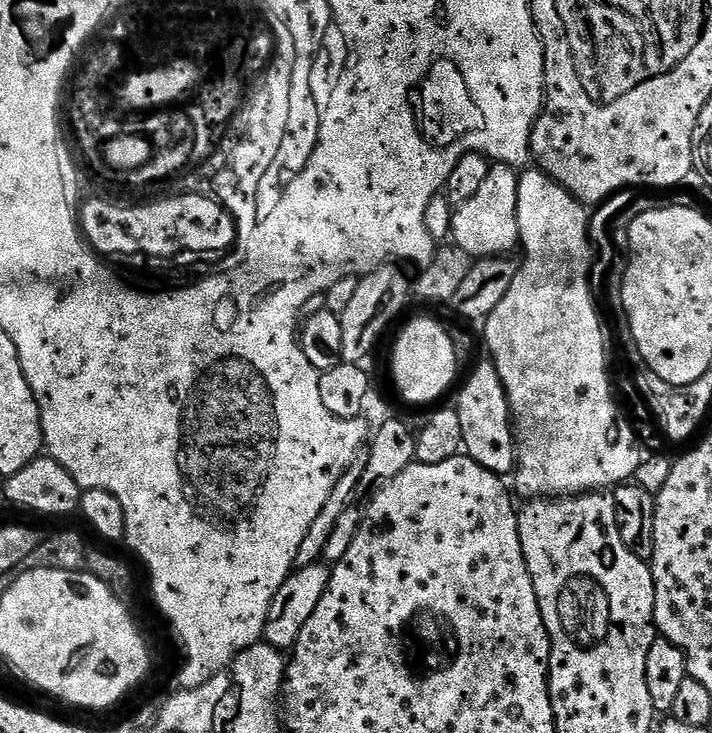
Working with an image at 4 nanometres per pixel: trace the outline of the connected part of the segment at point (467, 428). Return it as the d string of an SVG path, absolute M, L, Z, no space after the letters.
M491 359L484 361L472 372L472 377L464 384L460 397L454 401L458 422L462 422L463 451L478 466L482 466L497 476L504 478L516 466L516 442L512 435L512 411L508 408L508 395L498 378L498 370Z

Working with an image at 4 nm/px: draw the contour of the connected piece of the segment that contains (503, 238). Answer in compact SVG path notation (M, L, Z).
M493 163L478 194L453 211L450 236L455 247L473 258L504 258L510 254L507 252L512 252L515 248L517 251L520 244L517 173L502 164Z

